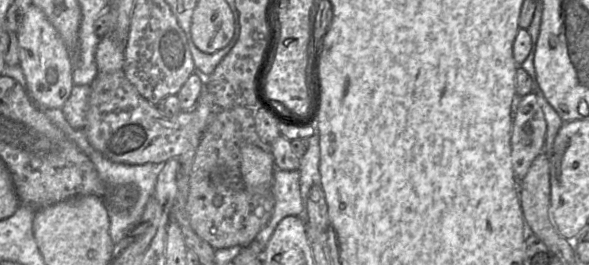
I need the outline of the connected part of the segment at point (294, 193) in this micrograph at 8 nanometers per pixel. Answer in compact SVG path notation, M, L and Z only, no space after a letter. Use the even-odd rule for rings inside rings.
M274 169L273 195L275 205L267 225L257 234L255 240L265 247L278 223L286 216L303 216L304 204L300 192L299 170Z

